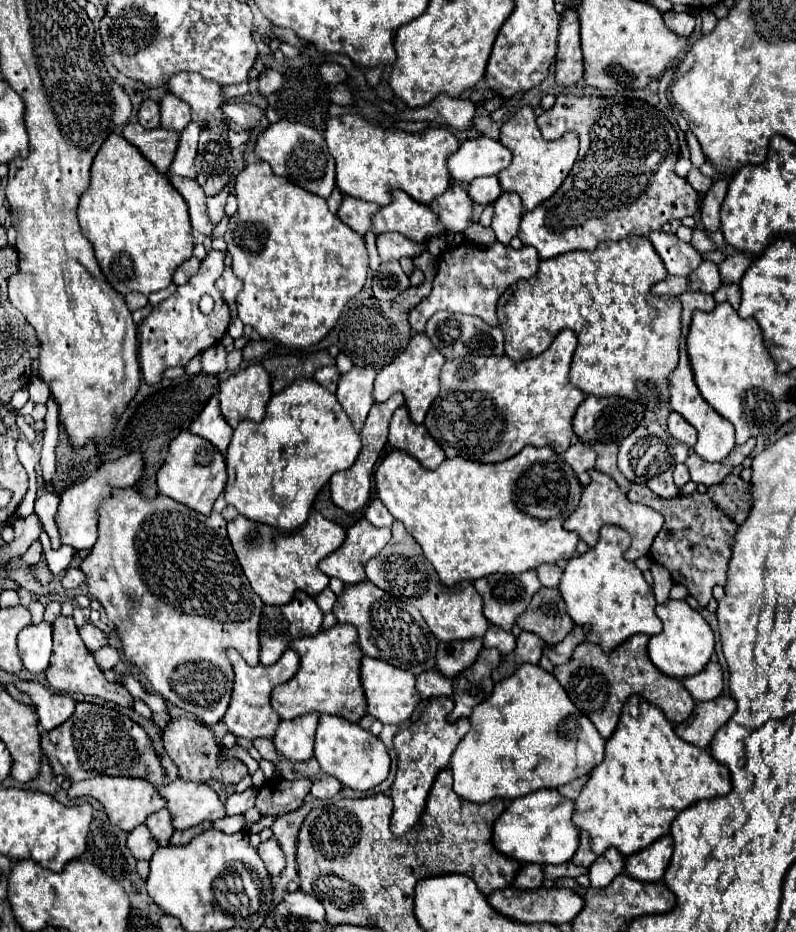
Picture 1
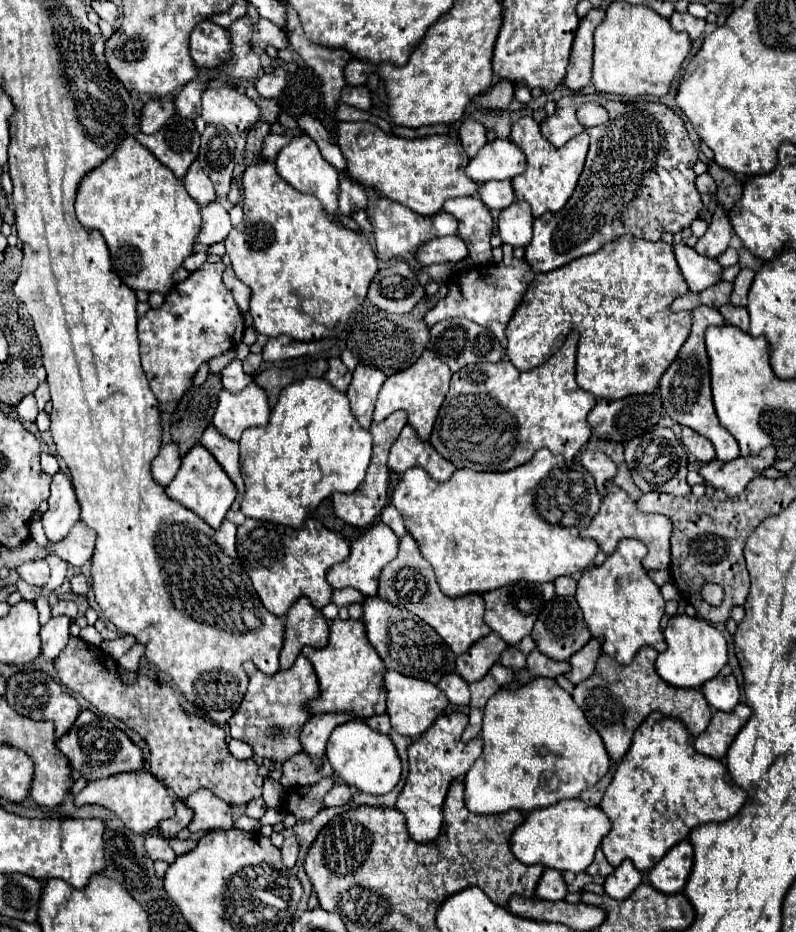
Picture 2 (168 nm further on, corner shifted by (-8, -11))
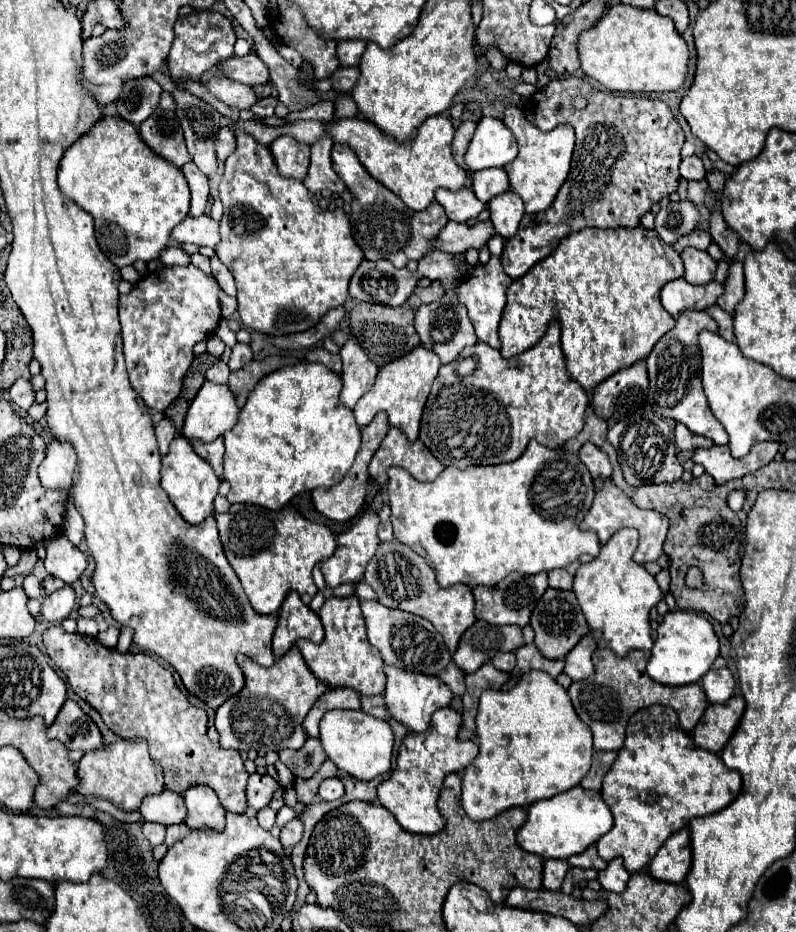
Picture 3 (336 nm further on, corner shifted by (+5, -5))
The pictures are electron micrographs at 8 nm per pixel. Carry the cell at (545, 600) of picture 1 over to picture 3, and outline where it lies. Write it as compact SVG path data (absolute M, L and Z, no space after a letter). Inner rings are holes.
M547 588L547 592L541 596L539 604L535 606L533 614L531 614L531 626L535 630L535 646L539 648L541 656L547 660L559 660L565 658L575 644L591 632L579 604L577 598L571 590L555 590L555 588Z

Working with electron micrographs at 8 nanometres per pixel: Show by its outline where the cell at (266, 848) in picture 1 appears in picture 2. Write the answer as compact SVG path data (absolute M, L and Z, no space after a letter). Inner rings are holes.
M288 834L288 836L286 836L280 852L282 852L282 862L284 862L284 866L286 866L288 870L292 870L294 864L296 864L296 856L298 856L298 840L296 840L294 834Z

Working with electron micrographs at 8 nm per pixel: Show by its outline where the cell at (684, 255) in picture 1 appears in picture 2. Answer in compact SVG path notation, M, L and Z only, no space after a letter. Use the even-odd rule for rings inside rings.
M676 242L674 256L690 292L702 292L720 280L722 266L716 260L698 254L694 248Z

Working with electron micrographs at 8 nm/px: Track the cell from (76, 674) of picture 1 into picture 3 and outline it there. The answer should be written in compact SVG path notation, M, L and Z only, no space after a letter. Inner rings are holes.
M51 626L43 632L43 646L53 664L67 676L73 692L91 704L103 722L121 738L143 738L149 744L151 758L163 766L165 786L177 794L189 786L211 786L223 808L233 814L243 814L247 808L245 788L247 770L241 754L223 750L207 738L207 714L193 706L187 694L177 686L173 674L149 654L131 654L105 648L91 636L69 634L61 626Z

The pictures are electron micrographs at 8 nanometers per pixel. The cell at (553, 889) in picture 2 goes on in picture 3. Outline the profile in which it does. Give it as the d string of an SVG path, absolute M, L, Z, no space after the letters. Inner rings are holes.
M545 860L543 888L547 888L547 890L559 890L569 868L571 866L569 866L567 860Z

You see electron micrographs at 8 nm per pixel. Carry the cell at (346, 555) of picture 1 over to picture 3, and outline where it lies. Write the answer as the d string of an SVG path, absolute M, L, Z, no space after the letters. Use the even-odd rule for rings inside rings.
M371 510L363 512L351 530L339 536L339 546L321 566L327 588L337 588L343 582L361 582L367 562L375 556L379 516Z

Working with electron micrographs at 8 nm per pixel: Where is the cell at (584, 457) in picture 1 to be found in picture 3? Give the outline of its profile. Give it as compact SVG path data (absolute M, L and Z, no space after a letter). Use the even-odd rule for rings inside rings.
M591 442L583 444L583 448L579 450L579 458L581 458L583 464L587 466L587 470L591 472L597 488L601 488L603 478L609 478L609 476L613 474L613 468L611 468L611 462L609 462L607 454L601 452L601 450L599 450L595 444L591 444Z

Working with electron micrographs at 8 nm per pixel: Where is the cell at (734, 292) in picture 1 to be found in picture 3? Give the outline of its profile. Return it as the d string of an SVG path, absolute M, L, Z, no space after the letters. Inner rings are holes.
M711 306L707 310L707 314L711 314L711 318L719 324L719 336L723 336L727 342L735 342L735 336L733 336L733 316L723 312L719 306Z

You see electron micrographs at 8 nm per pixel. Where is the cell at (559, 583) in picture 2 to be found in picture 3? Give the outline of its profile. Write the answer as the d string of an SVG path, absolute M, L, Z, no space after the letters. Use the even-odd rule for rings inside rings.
M553 570L549 572L549 586L559 590L571 590L573 588L573 574L567 570Z

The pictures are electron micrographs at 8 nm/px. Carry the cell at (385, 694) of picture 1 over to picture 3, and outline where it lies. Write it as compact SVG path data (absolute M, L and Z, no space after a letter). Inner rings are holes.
M385 666L385 674L387 674L385 702L387 702L389 714L401 724L405 724L411 732L425 732L429 728L433 712L449 706L453 700L451 688L447 688L447 684L439 676L427 676L427 674L409 672L393 666Z

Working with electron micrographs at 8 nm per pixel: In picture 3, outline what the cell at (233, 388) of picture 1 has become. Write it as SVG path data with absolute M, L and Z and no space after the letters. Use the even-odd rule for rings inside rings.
M205 382L191 402L181 434L187 440L211 442L229 430L239 416L239 408L225 384Z

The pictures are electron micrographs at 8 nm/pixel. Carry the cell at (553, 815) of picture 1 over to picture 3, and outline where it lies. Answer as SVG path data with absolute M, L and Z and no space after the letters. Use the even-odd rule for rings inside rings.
M575 786L567 792L561 792L559 796L553 796L551 800L535 802L527 808L527 822L517 832L517 844L531 852L539 854L543 858L569 858L571 854L585 852L591 844L595 844L607 830L613 828L613 814L603 800L599 790L583 790L581 786Z

